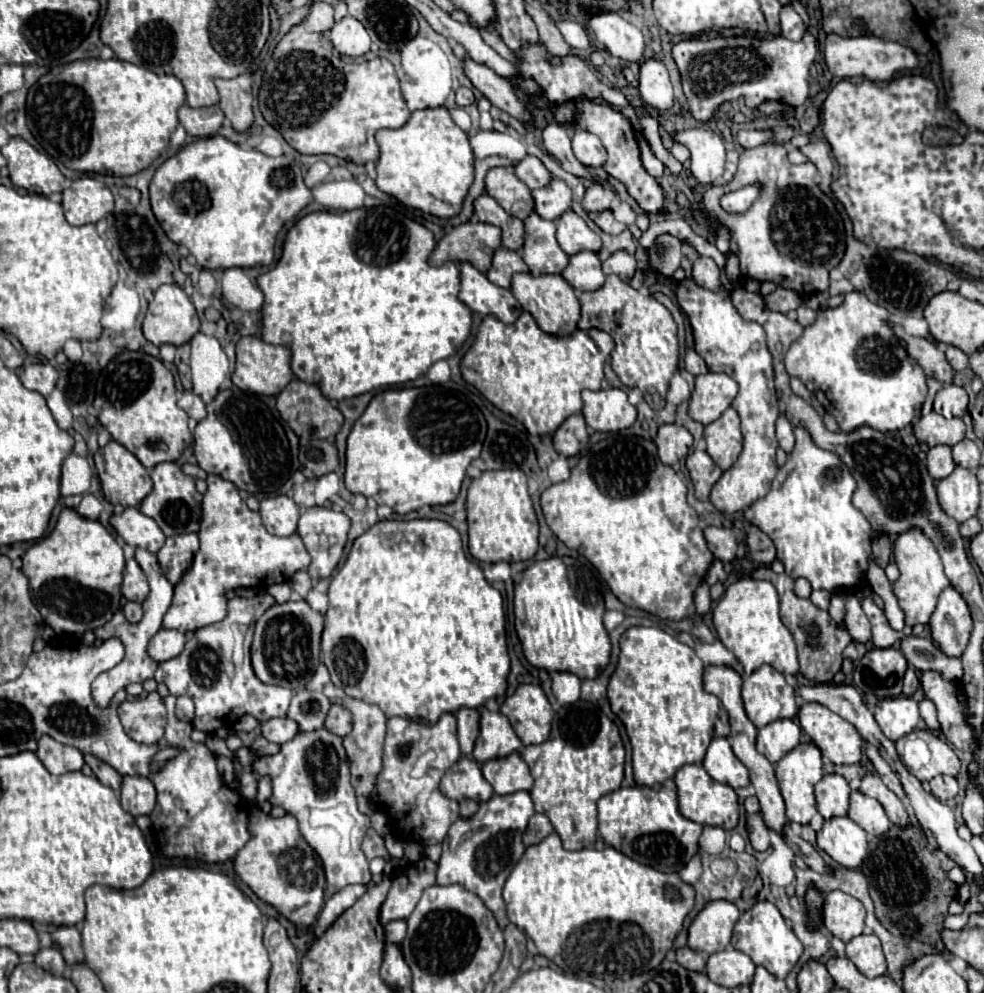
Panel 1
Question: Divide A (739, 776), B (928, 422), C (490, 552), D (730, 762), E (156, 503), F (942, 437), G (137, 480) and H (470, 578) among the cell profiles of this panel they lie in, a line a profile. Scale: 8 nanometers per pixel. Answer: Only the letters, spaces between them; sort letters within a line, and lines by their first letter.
A D
B F
C
E
G
H

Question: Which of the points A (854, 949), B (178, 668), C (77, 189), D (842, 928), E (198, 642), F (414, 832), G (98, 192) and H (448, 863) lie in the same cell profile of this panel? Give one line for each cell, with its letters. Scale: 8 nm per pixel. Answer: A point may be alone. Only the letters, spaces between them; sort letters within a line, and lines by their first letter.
A
B E
C G
D
F
H

